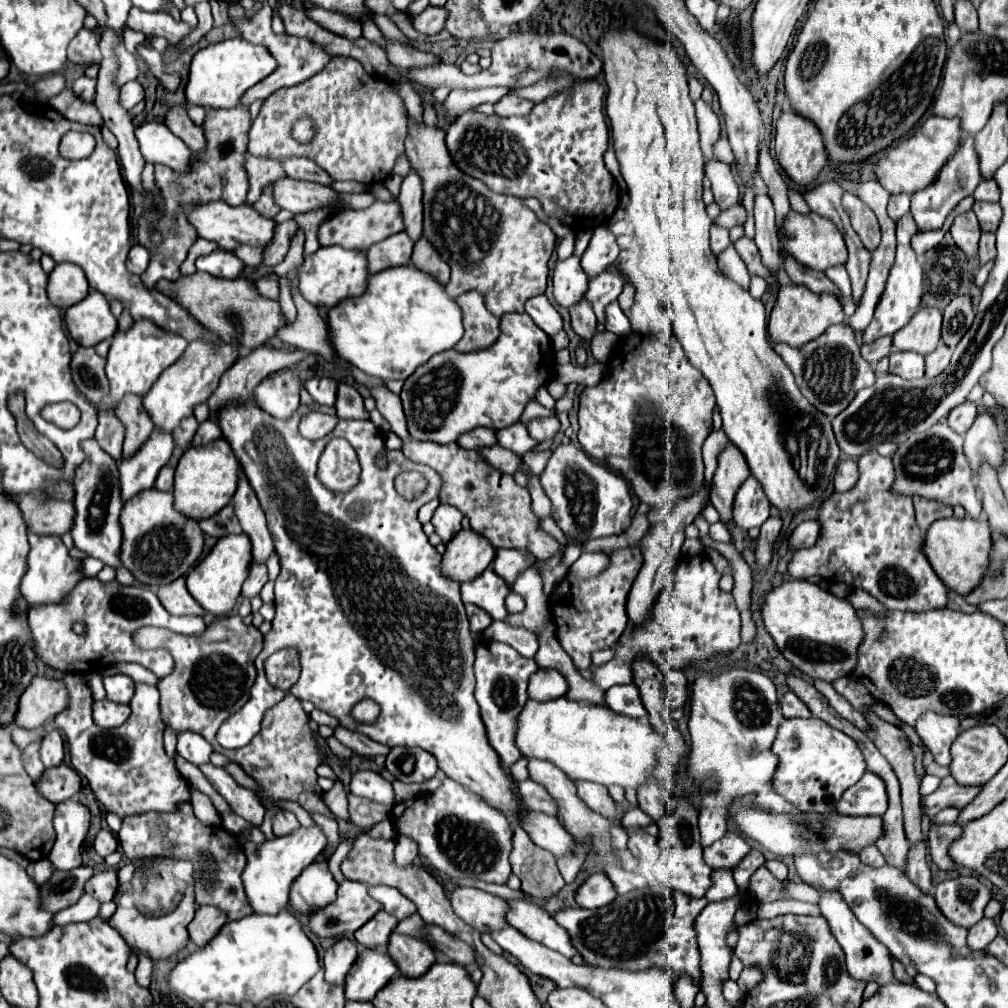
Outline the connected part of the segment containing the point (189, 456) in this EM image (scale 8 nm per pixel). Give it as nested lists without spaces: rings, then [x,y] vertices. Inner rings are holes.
[[[218,438],[206,446],[188,446],[176,466],[176,476],[174,476],[174,506],[178,506],[182,514],[202,520],[206,516],[214,516],[218,510],[222,510],[226,504],[232,502],[236,488],[240,482],[240,462],[234,456],[230,444],[224,438]]]

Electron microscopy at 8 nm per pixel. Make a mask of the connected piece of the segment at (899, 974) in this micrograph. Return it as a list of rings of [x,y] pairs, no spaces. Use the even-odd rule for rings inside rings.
[[[892,956],[892,974],[894,974],[894,978],[898,980],[898,982],[904,982],[904,984],[914,984],[916,986],[916,982],[914,982],[914,978],[906,972],[906,966],[898,960],[898,958],[894,958]]]

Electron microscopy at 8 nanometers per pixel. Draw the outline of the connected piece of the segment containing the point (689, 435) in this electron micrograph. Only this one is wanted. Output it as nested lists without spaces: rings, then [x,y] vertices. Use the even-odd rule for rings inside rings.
[[[630,334],[618,340],[606,364],[604,380],[584,388],[580,394],[580,432],[582,450],[618,472],[640,500],[650,508],[662,510],[676,500],[690,498],[700,492],[704,480],[702,444],[712,432],[714,392],[704,376],[688,362],[674,334],[644,336]]]

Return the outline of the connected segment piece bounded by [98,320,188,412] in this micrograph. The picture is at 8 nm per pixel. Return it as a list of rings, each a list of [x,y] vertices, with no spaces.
[[[146,320],[134,322],[128,332],[116,332],[112,338],[110,352],[106,356],[106,376],[110,382],[110,394],[102,398],[98,410],[112,412],[128,392],[136,396],[146,396],[158,376],[182,356],[186,346],[186,340],[178,336],[166,336],[166,332],[154,328],[154,324],[146,324]]]

